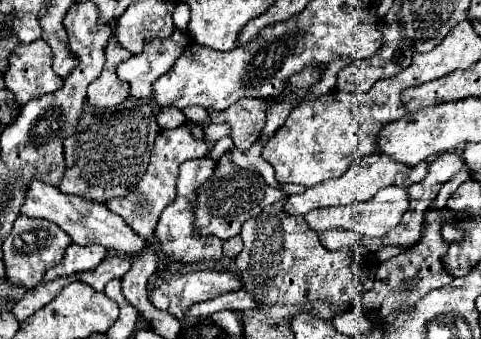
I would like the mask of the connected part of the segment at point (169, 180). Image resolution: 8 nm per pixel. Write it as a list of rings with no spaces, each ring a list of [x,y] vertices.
[[[186,125],[176,127],[176,129],[162,129],[158,133],[158,139],[154,143],[154,151],[150,157],[150,165],[148,171],[144,173],[142,181],[138,183],[138,187],[122,199],[110,199],[106,203],[106,207],[114,213],[118,213],[140,237],[144,237],[146,241],[150,239],[150,235],[154,233],[154,227],[158,223],[158,217],[162,213],[162,209],[176,197],[176,179],[178,179],[178,167],[182,161],[186,159],[198,159],[204,157],[210,149],[206,147],[206,143],[200,139],[194,139],[190,135],[190,131],[186,129]]]

